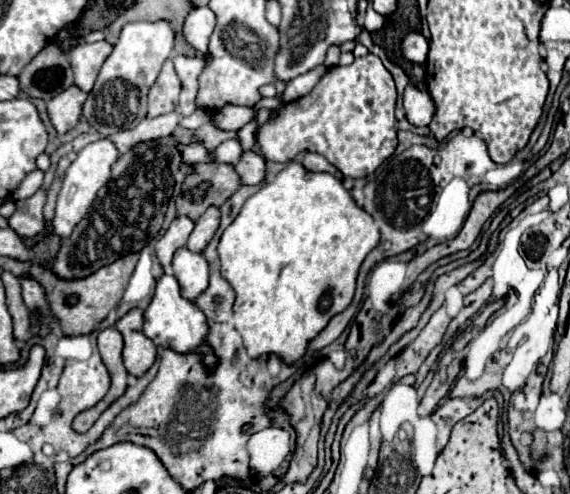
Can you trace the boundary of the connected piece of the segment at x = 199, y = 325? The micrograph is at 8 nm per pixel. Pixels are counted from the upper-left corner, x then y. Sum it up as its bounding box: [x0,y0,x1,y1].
[143,276,215,368]

